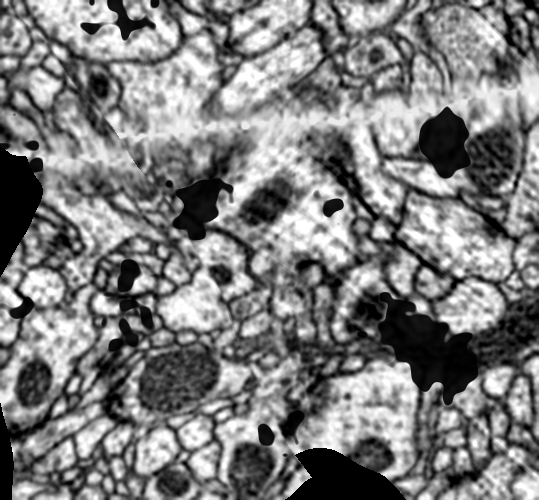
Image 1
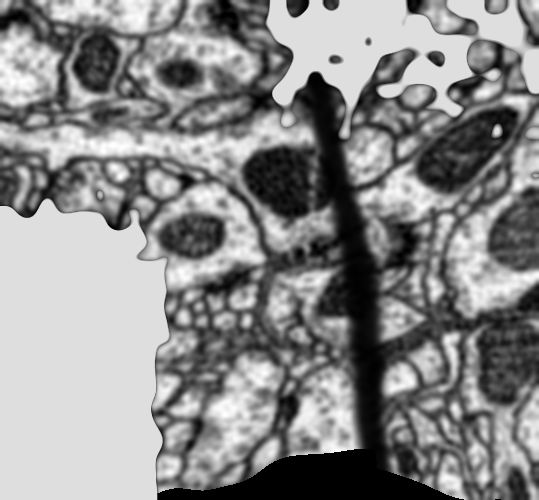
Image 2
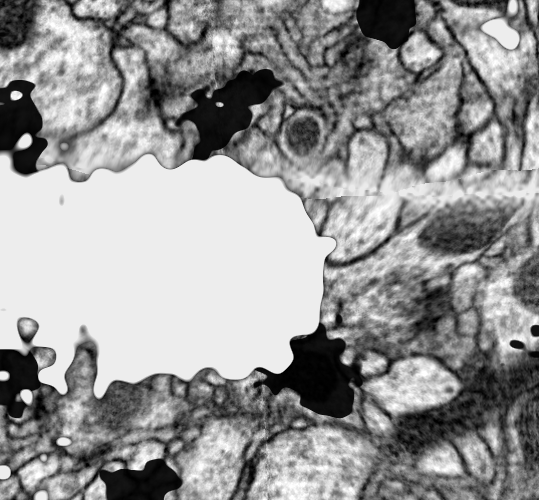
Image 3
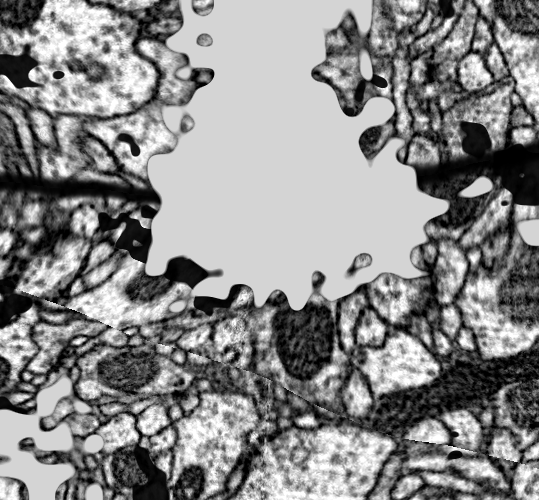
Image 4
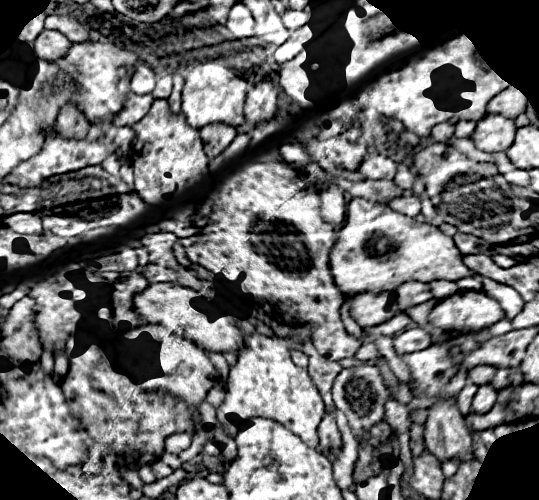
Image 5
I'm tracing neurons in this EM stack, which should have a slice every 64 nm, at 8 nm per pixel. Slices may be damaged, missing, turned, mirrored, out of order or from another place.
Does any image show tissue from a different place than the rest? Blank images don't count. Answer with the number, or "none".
none

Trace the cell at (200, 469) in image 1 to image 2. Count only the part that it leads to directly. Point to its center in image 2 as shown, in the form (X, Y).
(188, 406)

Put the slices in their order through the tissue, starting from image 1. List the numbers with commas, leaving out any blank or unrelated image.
1, 5, 4, 3, 2

